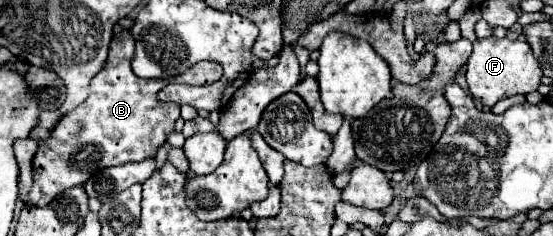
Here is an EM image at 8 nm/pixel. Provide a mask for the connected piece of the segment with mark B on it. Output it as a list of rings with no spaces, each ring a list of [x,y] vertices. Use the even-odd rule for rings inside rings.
[[[123,31],[119,37],[113,37],[109,45],[109,57],[105,67],[91,79],[89,85],[89,97],[85,103],[81,103],[71,113],[63,115],[59,123],[51,129],[49,137],[39,143],[37,155],[33,157],[33,187],[29,189],[27,203],[35,207],[45,207],[61,195],[65,189],[83,185],[95,171],[113,167],[113,165],[125,165],[135,161],[145,161],[149,157],[155,157],[157,149],[167,141],[169,133],[175,131],[175,121],[179,119],[179,105],[177,103],[161,103],[157,99],[157,93],[169,82],[184,85],[209,85],[221,79],[223,67],[217,61],[199,61],[193,67],[189,67],[183,74],[169,79],[141,79],[133,73],[131,61],[135,57],[135,41],[129,31]]]

